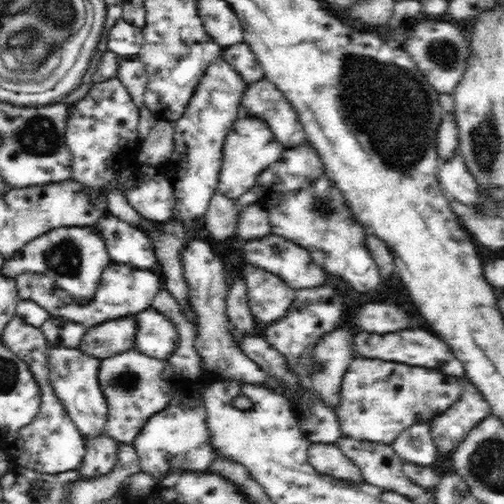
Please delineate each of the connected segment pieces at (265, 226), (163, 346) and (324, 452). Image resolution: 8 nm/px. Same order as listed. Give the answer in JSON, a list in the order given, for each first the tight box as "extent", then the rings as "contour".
[{"extent":[236,202,272,241],"contour":[[[261,202],[240,208],[237,224],[236,235],[244,241],[272,234],[268,209]]]},{"extent":[134,307,179,359],"contour":[[[154,307],[134,316],[137,324],[135,345],[138,352],[155,359],[167,359],[179,347],[179,332],[175,324]]]},{"extent":[308,443,364,483],"contour":[[[312,443],[308,450],[308,463],[323,476],[348,483],[364,483],[359,466],[334,443]]]}]

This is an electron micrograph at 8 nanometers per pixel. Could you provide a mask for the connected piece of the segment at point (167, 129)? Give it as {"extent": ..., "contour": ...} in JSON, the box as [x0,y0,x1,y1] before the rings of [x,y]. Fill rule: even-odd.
{"extent":[136,121,175,167],"contour":[[[157,121],[149,136],[141,141],[136,163],[161,167],[163,163],[171,160],[175,150],[174,130],[175,123]]]}

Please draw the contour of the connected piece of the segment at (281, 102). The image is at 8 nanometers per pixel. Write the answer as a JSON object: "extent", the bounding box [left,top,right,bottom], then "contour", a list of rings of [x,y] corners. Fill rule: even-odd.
{"extent":[241,77,306,149],"contour":[[[265,77],[256,83],[248,84],[241,108],[243,116],[262,117],[276,140],[286,149],[306,142],[302,123],[292,103]]]}

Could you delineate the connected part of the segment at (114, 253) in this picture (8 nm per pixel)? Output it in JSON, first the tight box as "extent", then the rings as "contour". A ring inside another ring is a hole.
{"extent":[93,213,159,270],"contour":[[[102,213],[93,228],[103,240],[112,262],[159,270],[154,243],[143,231],[111,213]]]}

